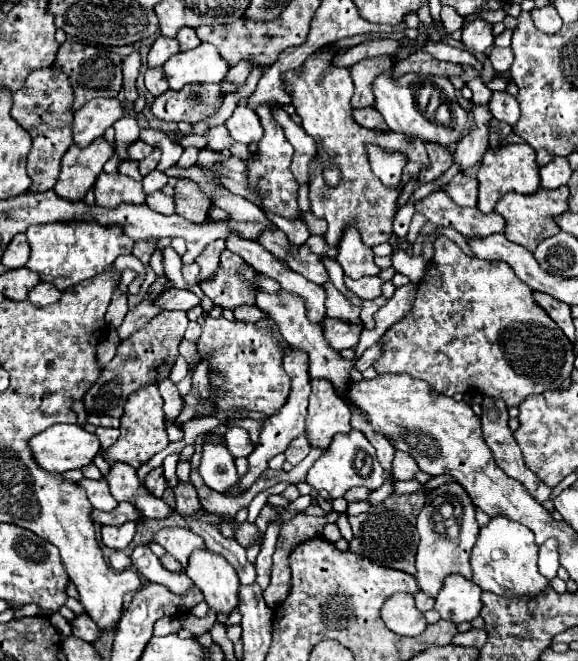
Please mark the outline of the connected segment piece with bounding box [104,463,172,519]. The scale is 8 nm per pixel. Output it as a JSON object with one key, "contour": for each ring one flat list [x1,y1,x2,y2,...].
{"contour":[[112,463,110,471,104,475,104,479,108,481,110,493,114,495,116,501,132,503,134,507,138,507,142,511,144,517,164,519,172,513,172,509,162,499,152,497,146,491,146,487,140,485,134,467,128,467,126,463]]}

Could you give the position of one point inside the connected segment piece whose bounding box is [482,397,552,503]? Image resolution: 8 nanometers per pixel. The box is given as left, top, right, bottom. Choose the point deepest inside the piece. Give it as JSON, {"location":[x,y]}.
{"location":[498,437]}

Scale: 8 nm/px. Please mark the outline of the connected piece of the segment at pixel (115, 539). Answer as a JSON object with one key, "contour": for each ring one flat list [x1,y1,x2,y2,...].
{"contour":[[132,521,122,523,118,527,102,527,102,543,110,549,122,551,130,545,134,533,136,533,136,523]]}

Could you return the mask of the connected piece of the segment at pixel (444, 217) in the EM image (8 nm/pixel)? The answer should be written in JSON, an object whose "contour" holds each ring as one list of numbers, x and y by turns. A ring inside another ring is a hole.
{"contour":[[436,191,414,203,416,213,424,215,438,227,452,227,464,237,488,237,504,231,504,219,496,211,482,213,480,209,460,207,448,199,446,191]]}

